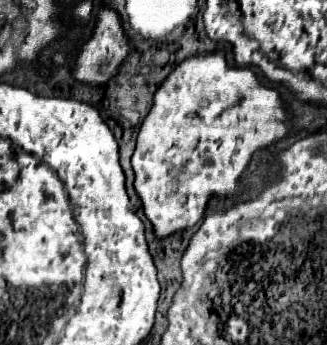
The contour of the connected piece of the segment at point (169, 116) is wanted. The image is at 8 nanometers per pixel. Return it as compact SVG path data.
M224 52L194 54L184 60L154 94L152 110L140 128L136 150L131 158L136 174L134 188L144 204L148 220L154 224L156 234L168 236L182 228L194 226L202 218L210 194L238 194L238 178L252 154L258 148L286 136L286 120L288 114L278 92L262 86L250 68L228 66Z

